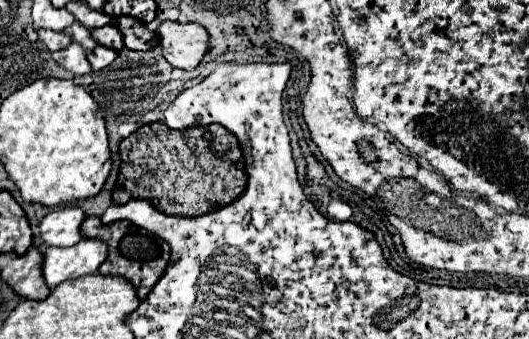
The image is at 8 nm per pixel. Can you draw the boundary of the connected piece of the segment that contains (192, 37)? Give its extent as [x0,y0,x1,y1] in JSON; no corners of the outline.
[159,22,209,70]

